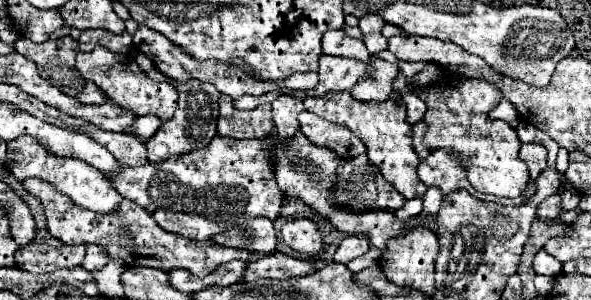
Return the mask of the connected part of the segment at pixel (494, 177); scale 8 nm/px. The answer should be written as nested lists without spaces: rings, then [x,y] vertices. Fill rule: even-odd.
[[[448,78],[422,88],[418,96],[428,106],[424,114],[424,120],[430,124],[424,136],[424,146],[428,150],[454,148],[458,154],[468,156],[468,180],[478,192],[506,198],[516,198],[522,194],[528,182],[528,168],[518,158],[520,140],[516,130],[504,121],[488,118],[488,112],[502,100],[498,86],[480,78]]]

